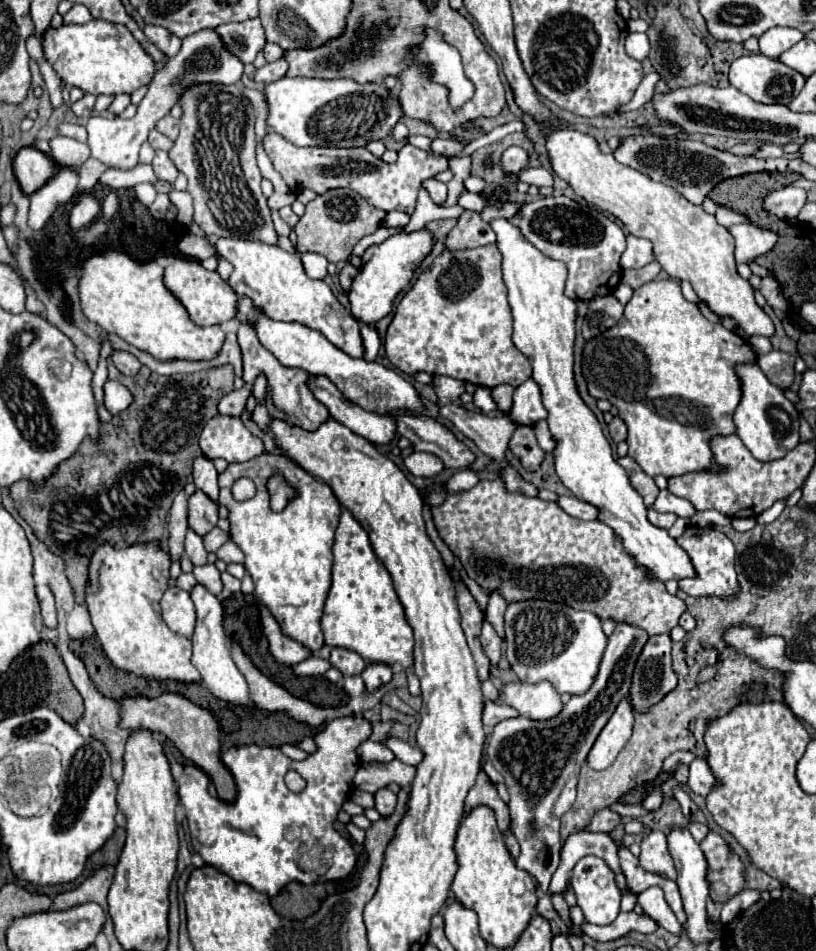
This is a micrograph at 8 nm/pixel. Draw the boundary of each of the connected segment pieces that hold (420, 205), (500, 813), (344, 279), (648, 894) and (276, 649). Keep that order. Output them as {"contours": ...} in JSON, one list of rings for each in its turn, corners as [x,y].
{"contours":[[[[425,187],[419,189],[419,199],[417,199],[417,207],[415,207],[415,213],[411,215],[411,221],[409,225],[403,227],[405,233],[413,233],[413,231],[419,231],[423,229],[429,221],[435,221],[435,219],[449,219],[449,217],[459,217],[465,209],[459,209],[459,205],[453,205],[453,207],[439,207],[431,201],[429,193]]],[[[481,769],[481,773],[479,773],[479,777],[477,777],[477,785],[475,785],[475,787],[469,791],[469,795],[467,795],[465,815],[467,815],[475,805],[481,805],[481,803],[489,805],[489,807],[495,811],[495,815],[497,815],[497,825],[499,825],[501,831],[505,831],[507,825],[509,825],[509,809],[507,809],[507,805],[501,801],[501,797],[497,795],[495,783],[489,781],[489,777],[485,775],[483,769]]],[[[347,261],[345,263],[345,267],[341,269],[341,273],[339,273],[339,281],[341,281],[341,287],[347,291],[349,287],[351,287],[351,281],[353,281],[353,277],[357,275],[357,269]]],[[[651,887],[643,893],[637,895],[639,897],[639,905],[645,909],[645,913],[655,919],[661,927],[665,927],[667,931],[675,933],[675,935],[681,935],[681,923],[677,921],[677,917],[671,913],[669,905],[665,903],[665,897],[663,897],[663,889],[659,887]]],[[[261,609],[261,623],[263,623],[263,633],[269,639],[269,651],[279,663],[297,665],[297,663],[313,657],[313,653],[303,643],[283,635],[281,625],[275,621],[275,617],[267,609]]]]}

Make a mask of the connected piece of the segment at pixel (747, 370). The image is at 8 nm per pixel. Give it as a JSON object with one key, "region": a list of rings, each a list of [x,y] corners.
{"region":[[[757,363],[739,365],[737,373],[743,383],[743,399],[733,415],[737,435],[757,461],[775,461],[785,457],[791,449],[799,445],[799,411],[779,387],[769,383]]]}

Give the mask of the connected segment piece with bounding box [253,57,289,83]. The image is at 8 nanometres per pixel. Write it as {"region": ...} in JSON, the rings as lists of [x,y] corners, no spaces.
{"region":[[[281,57],[279,61],[273,61],[273,63],[267,63],[265,67],[261,67],[261,69],[257,69],[255,71],[255,83],[271,83],[271,81],[277,81],[277,79],[281,79],[281,77],[285,77],[285,73],[287,73],[287,61]]]}

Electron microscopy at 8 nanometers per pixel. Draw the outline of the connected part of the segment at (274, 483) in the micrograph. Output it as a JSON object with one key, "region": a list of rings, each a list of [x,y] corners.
{"region":[[[279,475],[271,477],[269,483],[267,483],[267,487],[269,487],[269,493],[271,493],[271,509],[273,511],[285,509],[287,501],[293,497],[293,489],[285,483],[285,479],[279,477]]]}

